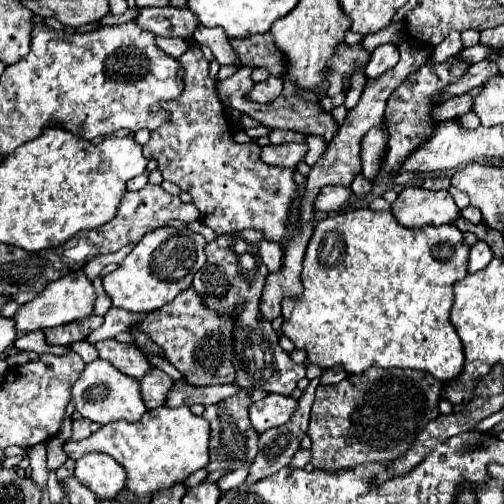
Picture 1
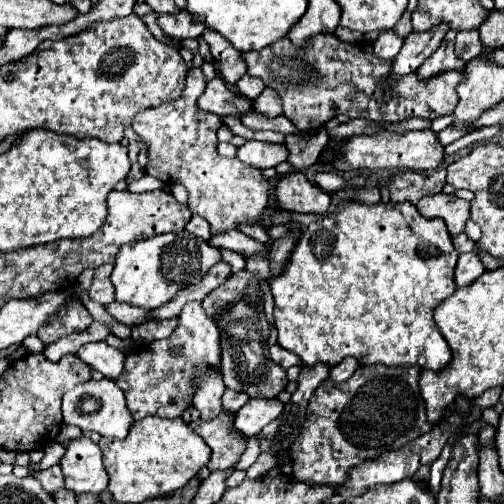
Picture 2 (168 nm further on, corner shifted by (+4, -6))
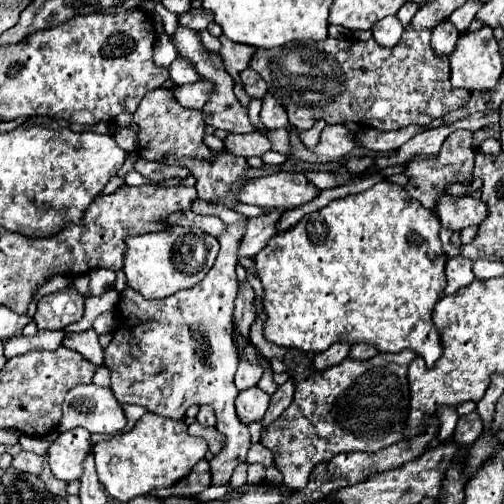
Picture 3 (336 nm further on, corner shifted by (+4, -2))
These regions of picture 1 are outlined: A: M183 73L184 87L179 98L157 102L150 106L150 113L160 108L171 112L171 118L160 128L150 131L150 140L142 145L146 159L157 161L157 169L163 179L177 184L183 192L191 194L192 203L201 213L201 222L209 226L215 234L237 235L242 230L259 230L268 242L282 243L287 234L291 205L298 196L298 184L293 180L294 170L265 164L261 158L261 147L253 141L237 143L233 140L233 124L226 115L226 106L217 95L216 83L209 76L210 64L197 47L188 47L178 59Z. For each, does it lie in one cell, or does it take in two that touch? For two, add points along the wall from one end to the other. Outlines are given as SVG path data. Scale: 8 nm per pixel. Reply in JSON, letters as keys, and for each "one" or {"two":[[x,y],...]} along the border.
{"A":"one"}

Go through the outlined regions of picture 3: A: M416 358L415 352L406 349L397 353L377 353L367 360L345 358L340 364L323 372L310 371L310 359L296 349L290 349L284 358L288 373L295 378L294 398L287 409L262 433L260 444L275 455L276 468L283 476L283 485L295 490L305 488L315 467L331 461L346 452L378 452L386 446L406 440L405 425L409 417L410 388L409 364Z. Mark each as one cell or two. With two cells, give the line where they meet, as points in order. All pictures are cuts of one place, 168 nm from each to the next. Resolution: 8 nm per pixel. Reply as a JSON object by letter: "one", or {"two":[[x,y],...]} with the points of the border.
{"A":"one"}

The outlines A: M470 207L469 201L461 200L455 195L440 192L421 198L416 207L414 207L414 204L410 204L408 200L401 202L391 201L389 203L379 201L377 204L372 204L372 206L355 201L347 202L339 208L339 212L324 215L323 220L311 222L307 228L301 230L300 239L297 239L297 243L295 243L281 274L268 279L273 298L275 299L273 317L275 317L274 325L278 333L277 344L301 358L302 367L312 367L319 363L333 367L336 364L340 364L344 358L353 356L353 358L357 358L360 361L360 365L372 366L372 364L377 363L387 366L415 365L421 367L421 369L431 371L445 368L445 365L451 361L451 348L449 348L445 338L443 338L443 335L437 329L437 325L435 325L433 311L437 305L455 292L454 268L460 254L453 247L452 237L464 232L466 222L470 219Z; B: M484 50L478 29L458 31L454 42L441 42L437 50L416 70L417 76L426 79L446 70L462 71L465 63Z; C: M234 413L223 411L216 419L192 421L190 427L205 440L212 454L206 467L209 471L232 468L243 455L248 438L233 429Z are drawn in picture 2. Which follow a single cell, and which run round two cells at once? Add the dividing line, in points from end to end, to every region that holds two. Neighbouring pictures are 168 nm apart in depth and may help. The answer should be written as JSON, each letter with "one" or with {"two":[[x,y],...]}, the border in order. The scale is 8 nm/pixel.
{"A":{"two":[[414,208],[425,217],[440,217],[444,221],[447,231],[452,236]]},"B":{"two":[[454,42],[453,51],[466,62]]},"C":"one"}

